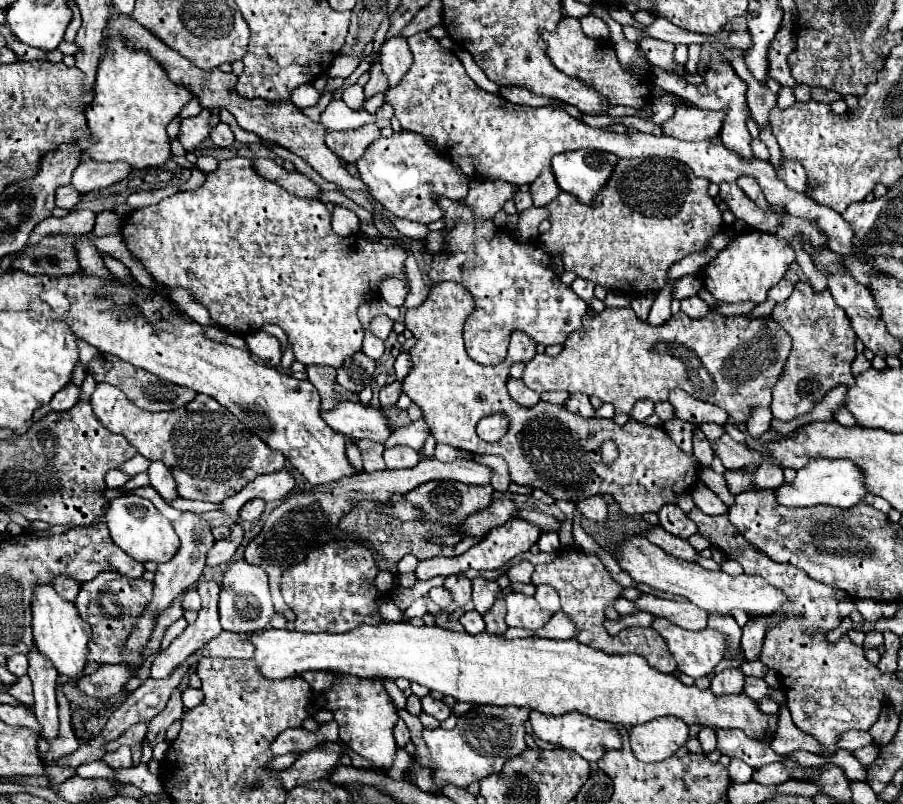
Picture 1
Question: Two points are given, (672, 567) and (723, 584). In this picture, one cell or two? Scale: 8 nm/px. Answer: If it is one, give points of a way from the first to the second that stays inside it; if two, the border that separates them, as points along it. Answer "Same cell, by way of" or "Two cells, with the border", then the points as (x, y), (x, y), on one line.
Same cell, by way of (698, 584)

